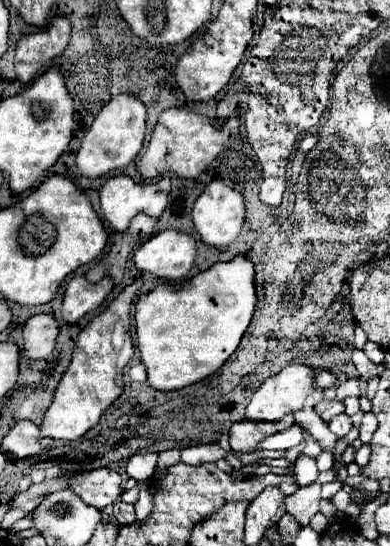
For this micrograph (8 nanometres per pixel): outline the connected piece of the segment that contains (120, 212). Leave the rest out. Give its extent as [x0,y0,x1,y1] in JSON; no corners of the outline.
[100,174,170,232]

